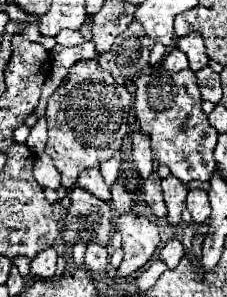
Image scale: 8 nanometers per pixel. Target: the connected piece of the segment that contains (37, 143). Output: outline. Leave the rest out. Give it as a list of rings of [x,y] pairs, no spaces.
[[[40,118],[32,130],[30,130],[30,136],[26,140],[26,146],[34,152],[34,154],[42,154],[44,152],[44,146],[46,146],[46,120]]]

